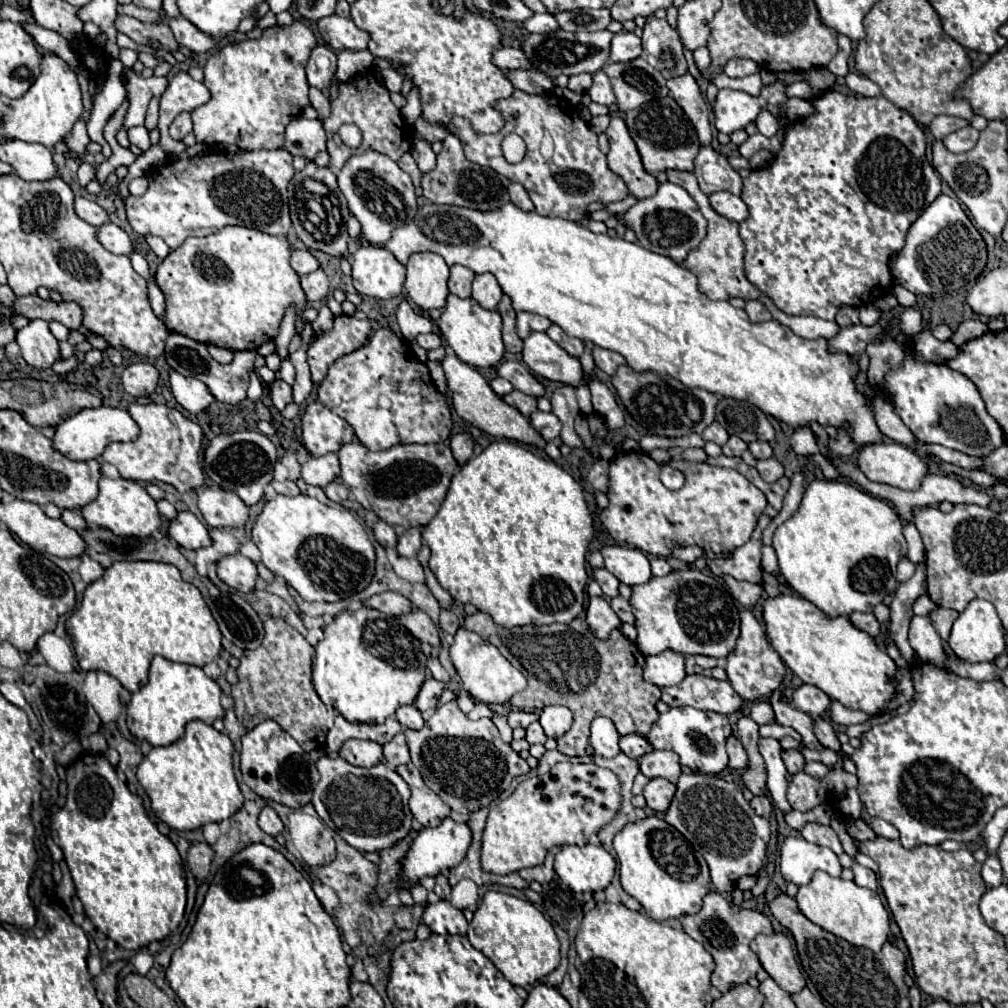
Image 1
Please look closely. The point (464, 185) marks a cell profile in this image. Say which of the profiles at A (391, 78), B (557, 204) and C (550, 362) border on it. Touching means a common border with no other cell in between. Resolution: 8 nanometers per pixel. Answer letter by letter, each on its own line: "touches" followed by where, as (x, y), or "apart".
A: apart
B: touches (475, 162)
C: apart

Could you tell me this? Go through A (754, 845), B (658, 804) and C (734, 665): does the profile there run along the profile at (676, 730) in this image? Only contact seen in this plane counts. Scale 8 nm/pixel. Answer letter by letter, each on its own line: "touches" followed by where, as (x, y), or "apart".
A: touches (707, 774)
B: apart
C: apart

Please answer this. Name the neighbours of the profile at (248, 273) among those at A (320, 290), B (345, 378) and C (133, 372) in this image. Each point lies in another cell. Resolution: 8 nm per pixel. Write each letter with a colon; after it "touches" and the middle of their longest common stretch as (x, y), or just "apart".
A: touches (302, 289)
B: apart
C: apart

